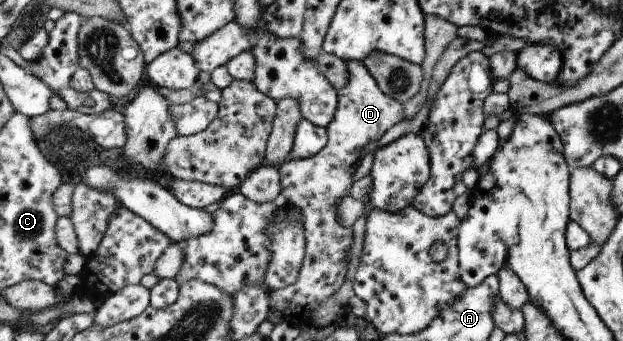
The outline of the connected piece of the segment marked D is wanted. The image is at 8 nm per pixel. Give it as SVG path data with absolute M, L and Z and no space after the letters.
M346 61L345 65L347 65L348 74L347 85L336 91L337 107L333 119L325 127L327 135L325 147L312 157L288 159L277 167L278 175L281 177L280 200L286 201L288 205L298 209L304 230L304 255L297 282L281 290L269 291L270 309L274 308L281 312L284 321L291 325L306 323L310 313L316 309L319 303L327 300L344 282L347 265L346 251L352 244L352 229L343 228L336 221L337 201L348 196L352 185L352 175L362 157L359 153L367 145L371 145L371 141L378 141L389 128L402 121L403 118L402 105L379 91L375 81L360 61Z

